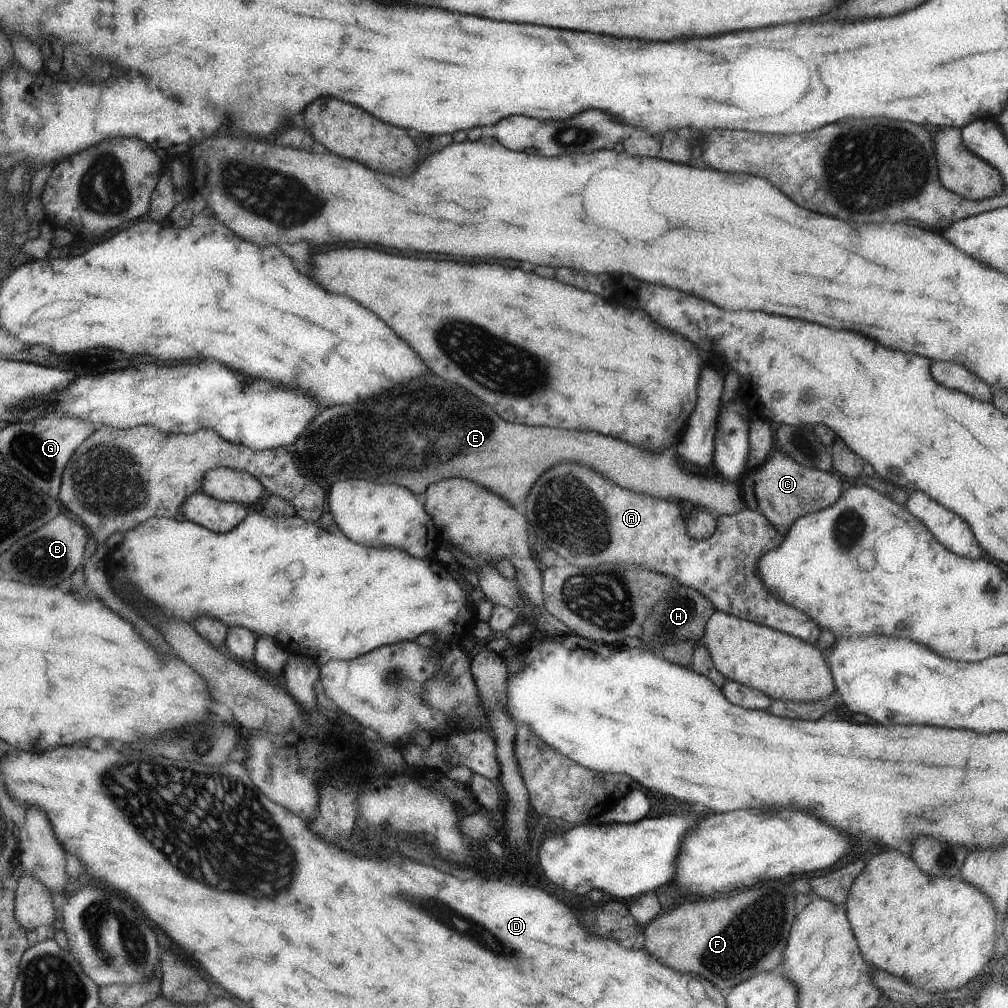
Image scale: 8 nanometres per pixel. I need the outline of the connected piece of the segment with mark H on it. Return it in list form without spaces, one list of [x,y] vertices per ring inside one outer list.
[[[679,586],[663,592],[661,598],[651,606],[650,611],[643,621],[641,630],[641,648],[657,653],[659,644],[667,644],[671,640],[688,640],[697,643],[705,634],[707,619],[714,614],[716,608],[711,601],[703,596],[699,589]]]

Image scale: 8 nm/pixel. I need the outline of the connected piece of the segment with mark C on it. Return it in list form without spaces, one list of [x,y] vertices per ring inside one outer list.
[[[781,450],[770,453],[757,470],[749,470],[742,484],[753,484],[746,505],[765,516],[783,537],[799,516],[829,507],[841,496],[841,480],[837,474],[797,464]]]

